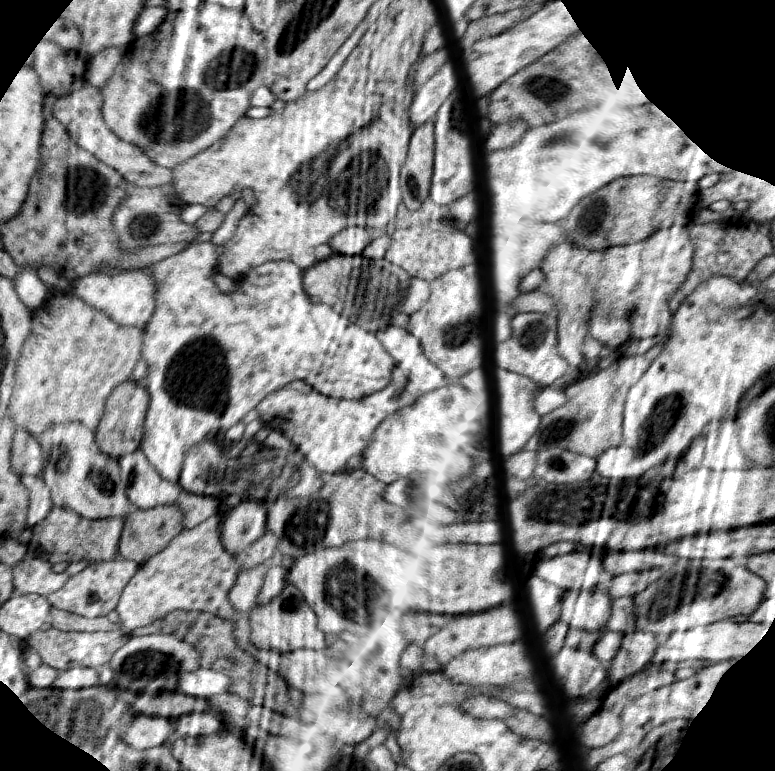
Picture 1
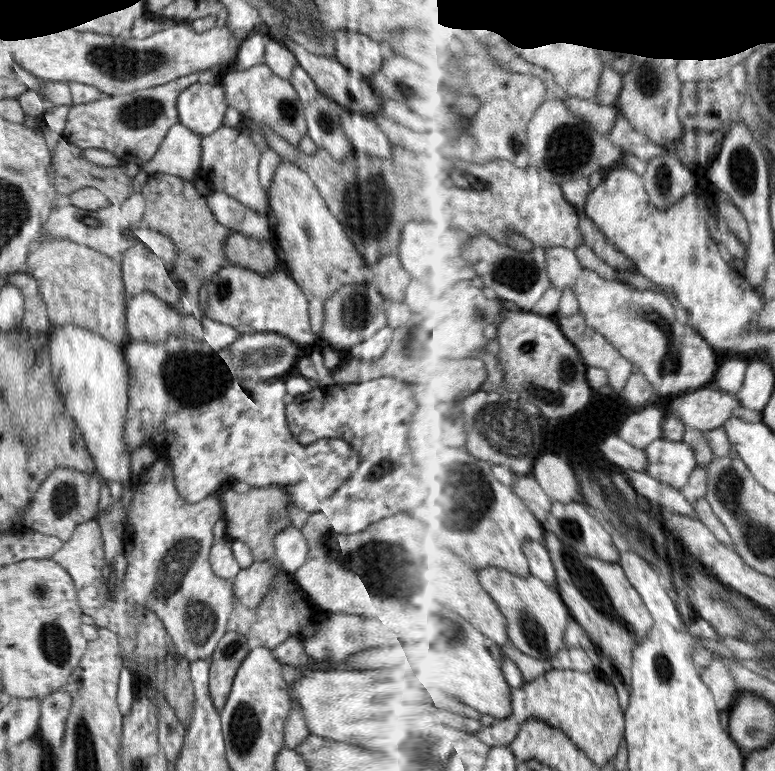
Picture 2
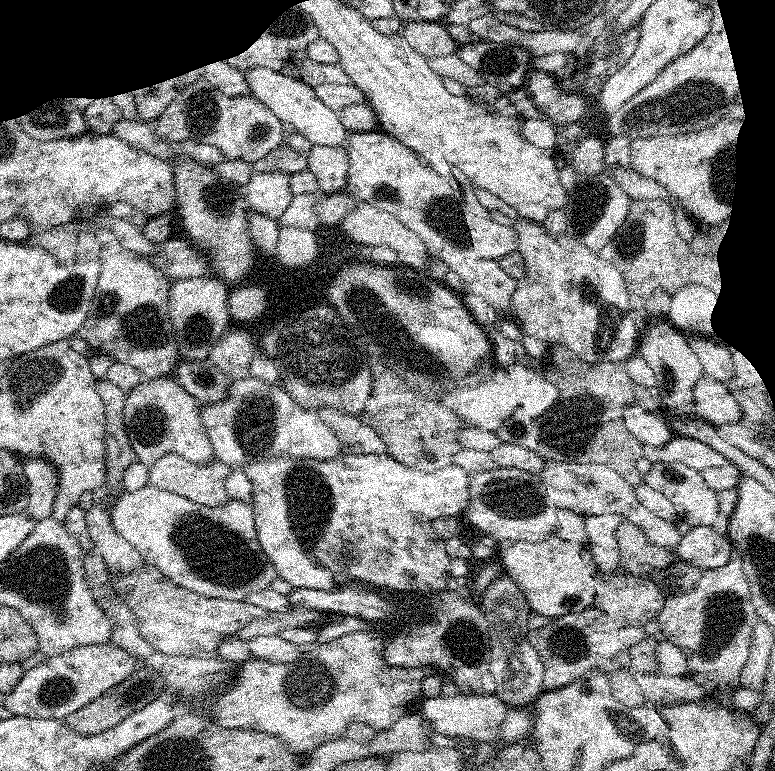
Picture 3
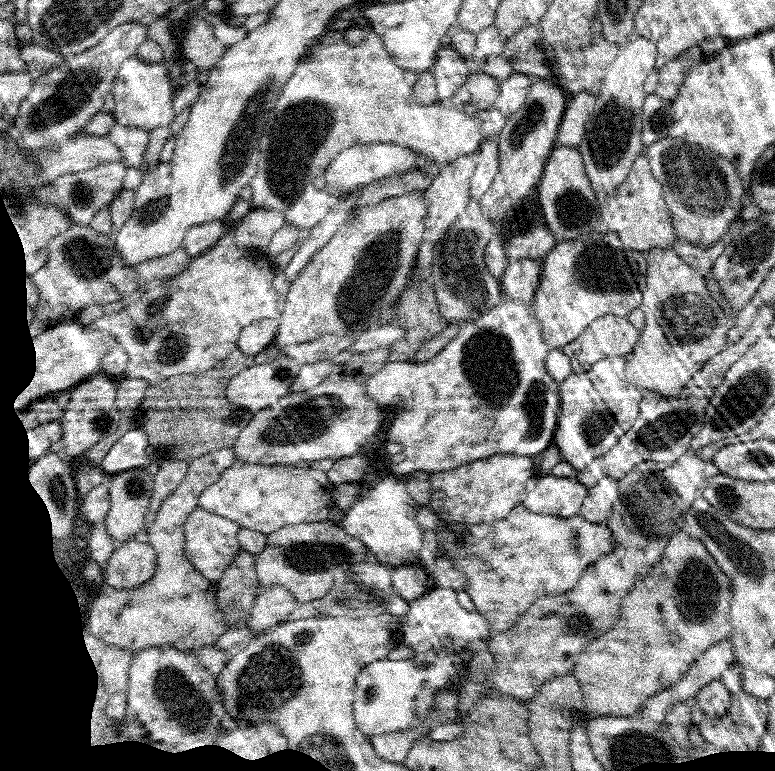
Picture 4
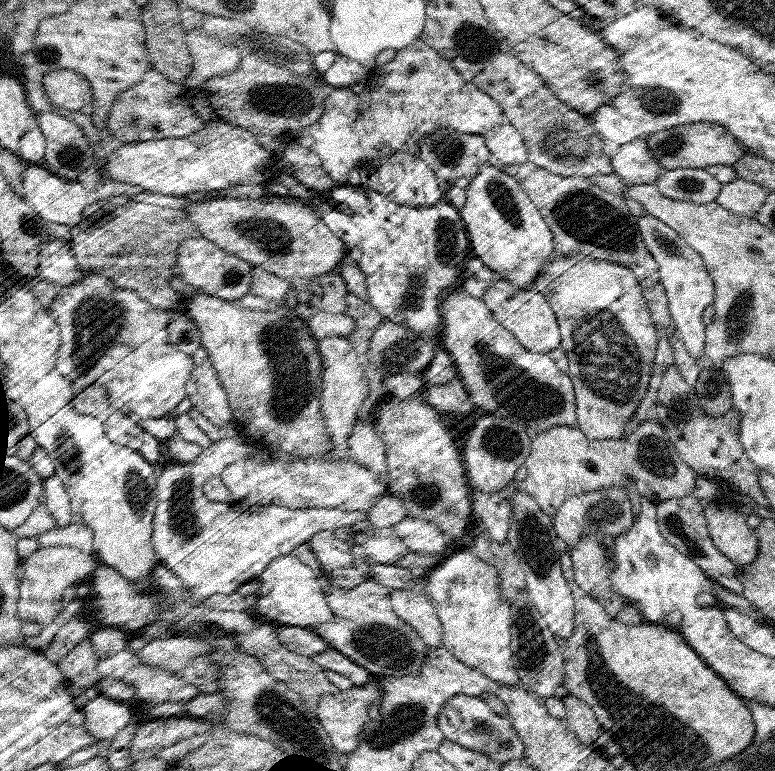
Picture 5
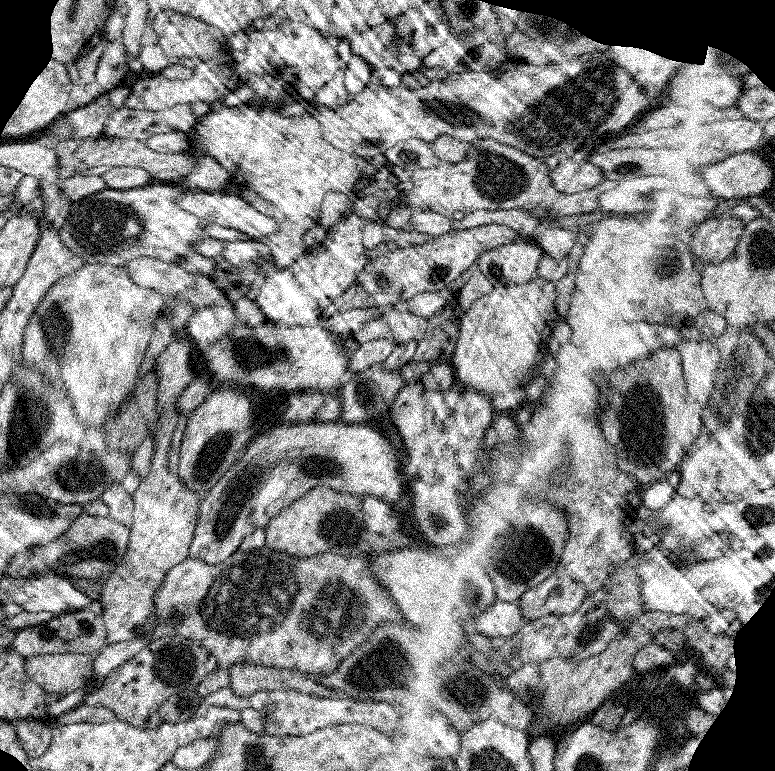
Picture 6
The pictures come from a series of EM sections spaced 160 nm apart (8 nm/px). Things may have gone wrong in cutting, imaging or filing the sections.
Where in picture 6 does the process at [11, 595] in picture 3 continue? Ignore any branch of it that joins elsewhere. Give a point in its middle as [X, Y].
[284, 714]

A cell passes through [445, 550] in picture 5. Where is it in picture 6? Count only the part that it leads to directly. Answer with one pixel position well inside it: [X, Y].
[208, 325]

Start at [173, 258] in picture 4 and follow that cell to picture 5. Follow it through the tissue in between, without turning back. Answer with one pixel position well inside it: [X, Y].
[96, 401]

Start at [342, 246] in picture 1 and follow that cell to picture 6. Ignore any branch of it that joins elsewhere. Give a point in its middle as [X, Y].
[503, 619]

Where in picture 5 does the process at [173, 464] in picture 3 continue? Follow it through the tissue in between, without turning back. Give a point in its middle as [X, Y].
[527, 315]

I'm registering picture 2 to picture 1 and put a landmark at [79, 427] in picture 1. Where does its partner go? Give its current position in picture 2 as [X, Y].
[111, 245]

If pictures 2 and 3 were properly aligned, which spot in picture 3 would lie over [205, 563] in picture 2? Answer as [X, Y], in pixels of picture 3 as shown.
[285, 665]

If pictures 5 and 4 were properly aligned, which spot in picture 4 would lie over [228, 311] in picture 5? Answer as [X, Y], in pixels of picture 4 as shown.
[291, 353]

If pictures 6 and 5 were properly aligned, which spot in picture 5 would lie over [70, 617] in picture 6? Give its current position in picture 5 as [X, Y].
[671, 537]

